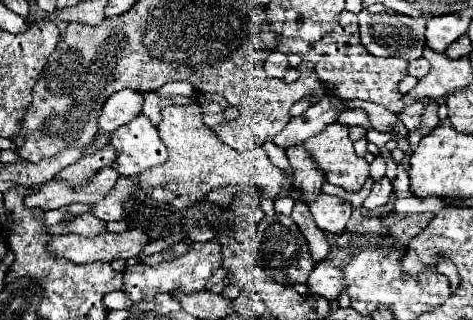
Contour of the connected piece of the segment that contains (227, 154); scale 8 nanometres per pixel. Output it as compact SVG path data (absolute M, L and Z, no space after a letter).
M198 103L166 105L162 109L158 133L168 149L168 161L138 175L142 191L152 201L184 209L202 199L208 191L222 187L258 187L262 195L276 199L292 185L292 179L270 163L262 147L252 151L236 151L220 143L214 131L202 123L202 111Z

